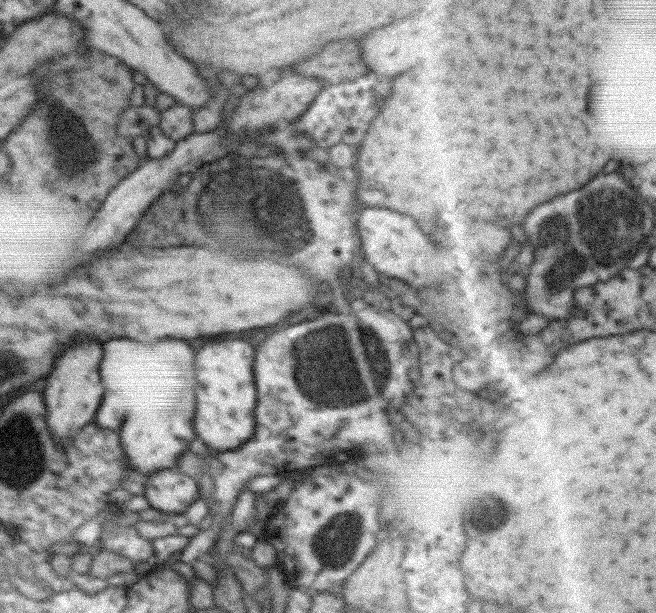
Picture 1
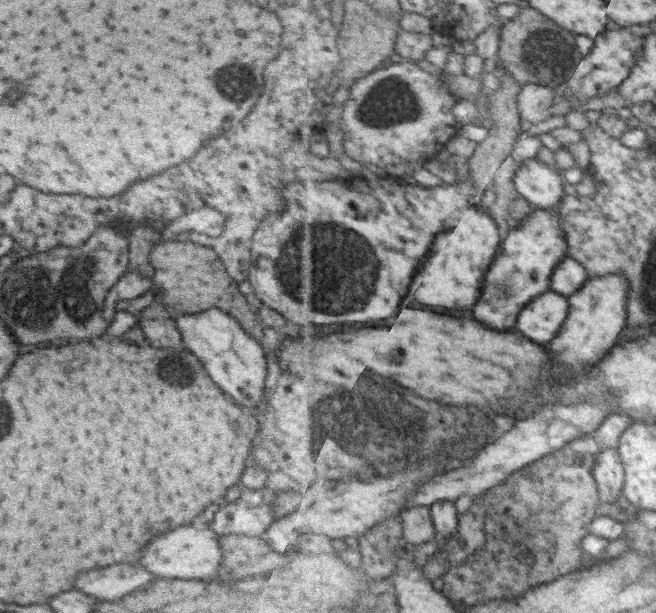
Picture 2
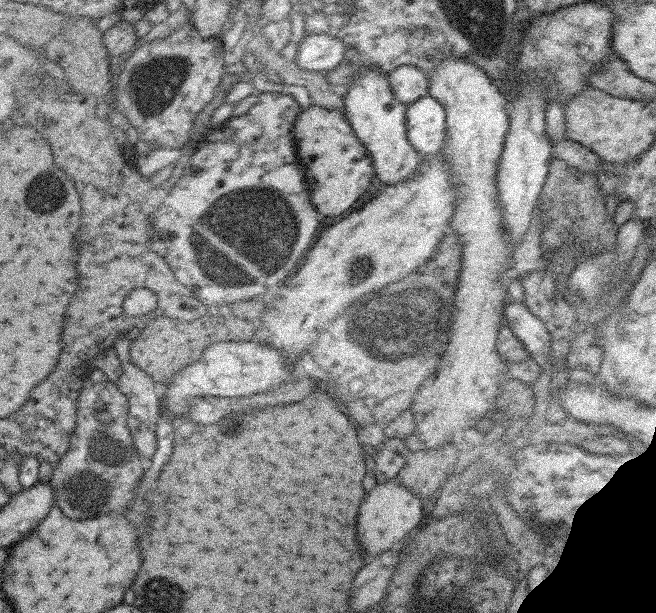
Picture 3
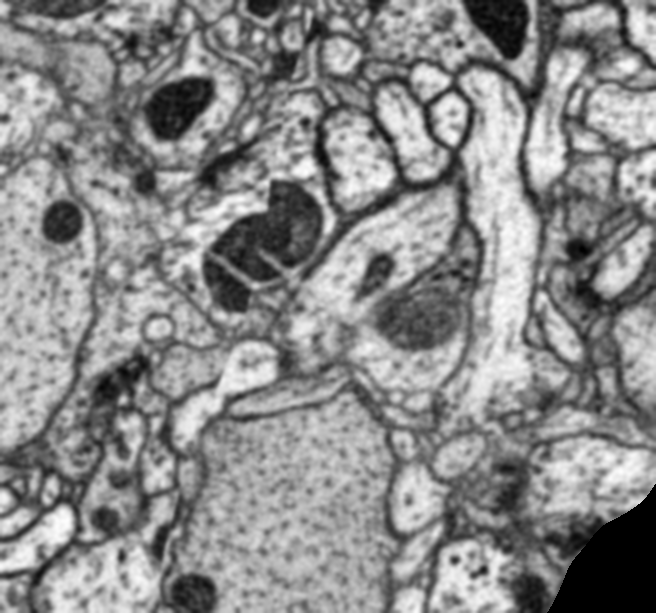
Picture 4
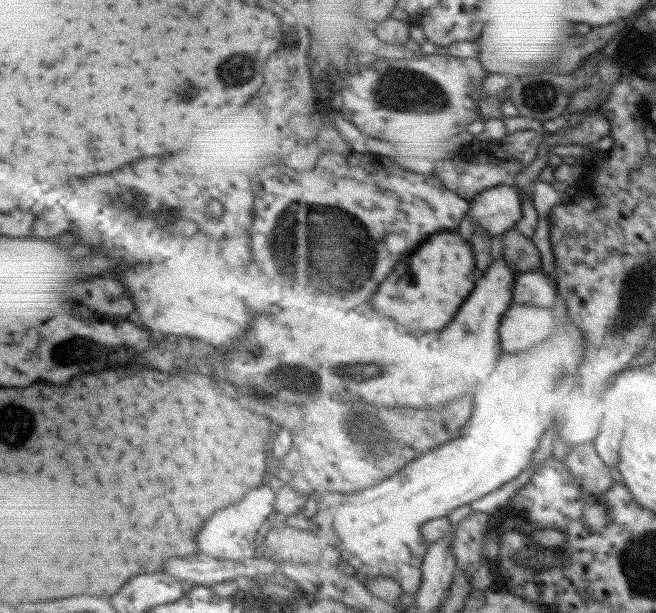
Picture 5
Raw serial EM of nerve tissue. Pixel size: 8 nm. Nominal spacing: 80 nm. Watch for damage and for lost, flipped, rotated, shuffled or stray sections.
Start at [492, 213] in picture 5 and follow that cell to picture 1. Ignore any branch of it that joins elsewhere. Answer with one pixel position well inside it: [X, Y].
[167, 492]

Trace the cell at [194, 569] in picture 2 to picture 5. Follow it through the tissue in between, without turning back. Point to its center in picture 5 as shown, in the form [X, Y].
[230, 534]

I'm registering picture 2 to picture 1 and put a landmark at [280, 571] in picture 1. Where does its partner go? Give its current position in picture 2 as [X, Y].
[450, 93]

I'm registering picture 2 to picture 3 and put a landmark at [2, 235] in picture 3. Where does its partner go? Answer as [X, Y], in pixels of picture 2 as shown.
[179, 75]

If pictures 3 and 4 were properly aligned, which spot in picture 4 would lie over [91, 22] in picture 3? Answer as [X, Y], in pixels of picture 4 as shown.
[104, 51]

